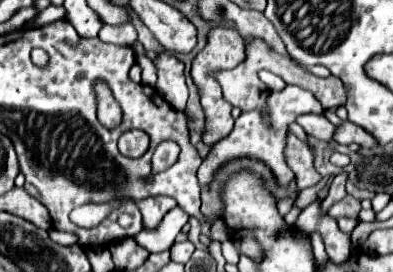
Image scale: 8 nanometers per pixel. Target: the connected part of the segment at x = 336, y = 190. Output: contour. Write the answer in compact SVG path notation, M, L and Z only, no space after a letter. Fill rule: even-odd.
M343 171L343 173L339 173L333 181L331 181L331 187L329 187L329 195L325 197L325 201L323 201L323 211L327 211L329 207L331 207L331 203L335 203L335 201L339 201L339 199L343 199L345 197L345 181L347 181L347 173Z

